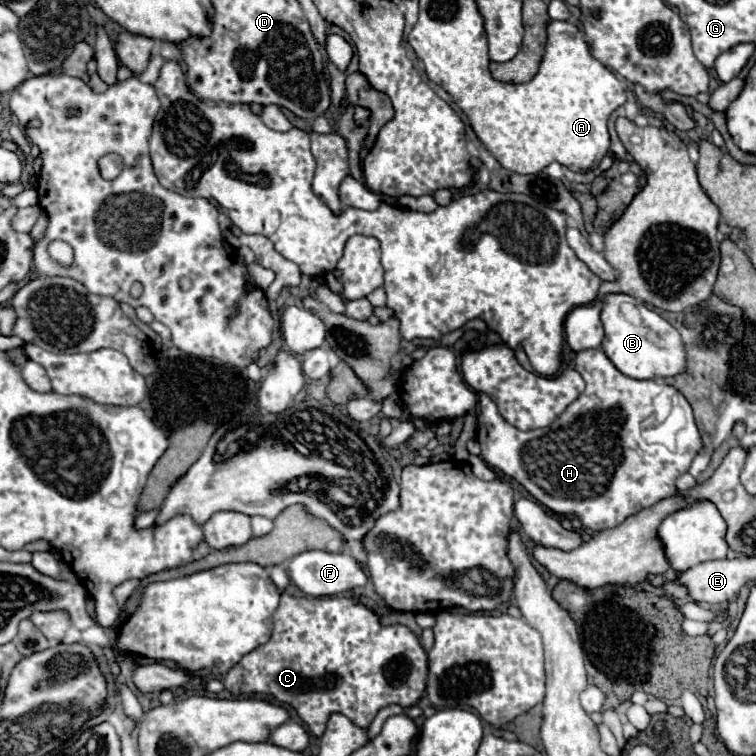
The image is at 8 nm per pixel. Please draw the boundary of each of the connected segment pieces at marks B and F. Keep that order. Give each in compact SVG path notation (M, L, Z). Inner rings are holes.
M610 293L600 301L600 319L604 325L602 351L618 371L632 379L670 377L684 371L684 345L680 333L654 309L626 293Z
M306 551L296 555L288 565L290 581L306 595L312 597L326 597L326 595L340 595L344 591L356 589L366 585L366 573L356 565L356 561L346 553L328 553L328 551Z

